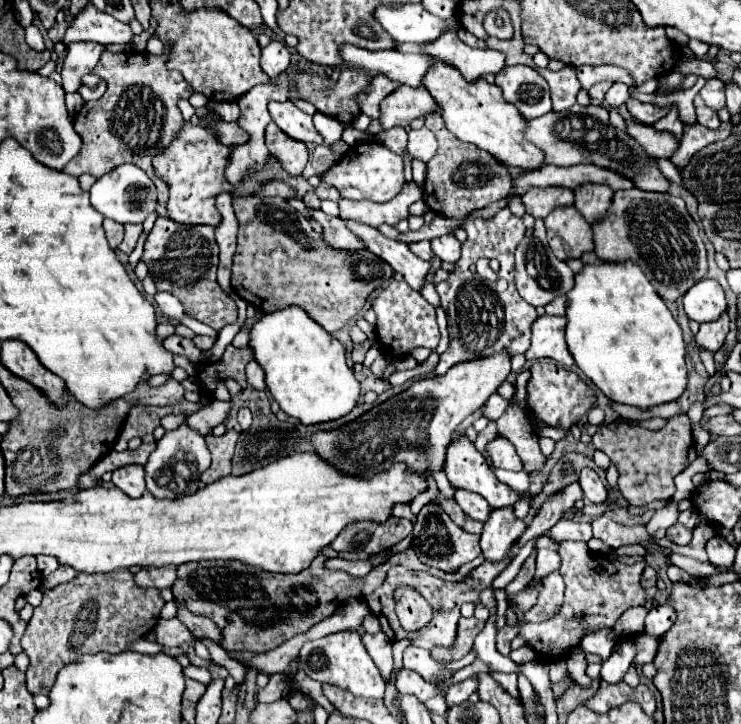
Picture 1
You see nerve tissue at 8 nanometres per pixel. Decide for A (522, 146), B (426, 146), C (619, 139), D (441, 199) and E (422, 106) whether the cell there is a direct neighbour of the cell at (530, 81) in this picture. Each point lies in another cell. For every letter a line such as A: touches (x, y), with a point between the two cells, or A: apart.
A: touches (509, 102)
B: apart
C: touches (540, 115)
D: apart
E: apart

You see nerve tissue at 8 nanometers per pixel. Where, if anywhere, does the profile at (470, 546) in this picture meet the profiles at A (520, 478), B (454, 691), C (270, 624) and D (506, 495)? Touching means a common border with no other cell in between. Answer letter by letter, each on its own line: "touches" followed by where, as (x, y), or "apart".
A: apart
B: apart
C: touches (436, 567)
D: apart

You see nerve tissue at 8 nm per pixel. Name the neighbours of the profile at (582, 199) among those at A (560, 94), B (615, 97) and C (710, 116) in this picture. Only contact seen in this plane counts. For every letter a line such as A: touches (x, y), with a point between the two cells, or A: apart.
A: apart
B: apart
C: apart

